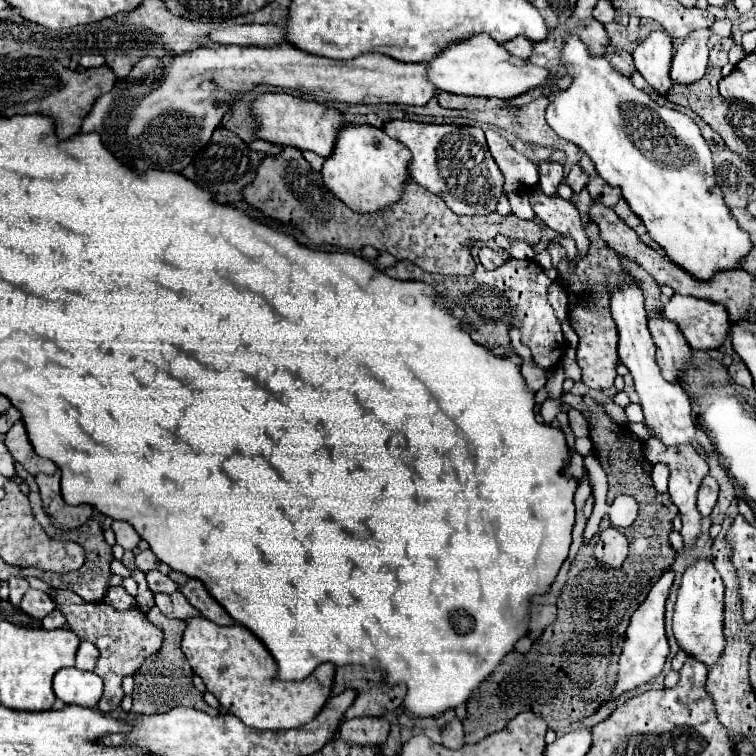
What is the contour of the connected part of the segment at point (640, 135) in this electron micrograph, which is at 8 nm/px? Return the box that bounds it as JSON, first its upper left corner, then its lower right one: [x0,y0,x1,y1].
[547,36,751,280]

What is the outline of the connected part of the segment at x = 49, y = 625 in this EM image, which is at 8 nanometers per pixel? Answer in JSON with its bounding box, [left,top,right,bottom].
[43,608,65,630]

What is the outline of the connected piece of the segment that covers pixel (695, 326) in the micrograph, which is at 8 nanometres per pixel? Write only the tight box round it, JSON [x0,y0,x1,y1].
[663,294,731,350]

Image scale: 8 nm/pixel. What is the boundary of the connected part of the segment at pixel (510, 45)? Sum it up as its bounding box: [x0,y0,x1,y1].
[503,36,533,58]

